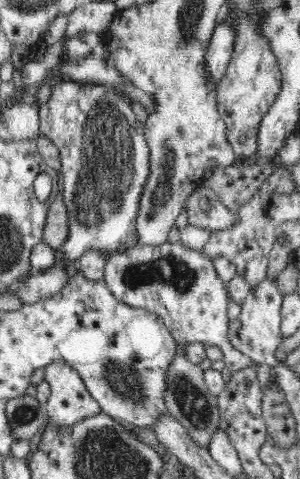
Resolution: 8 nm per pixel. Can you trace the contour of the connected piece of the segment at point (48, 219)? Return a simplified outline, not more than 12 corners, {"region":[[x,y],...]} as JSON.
{"region":[[58,192],[45,216],[43,243],[59,251],[68,211]]}

